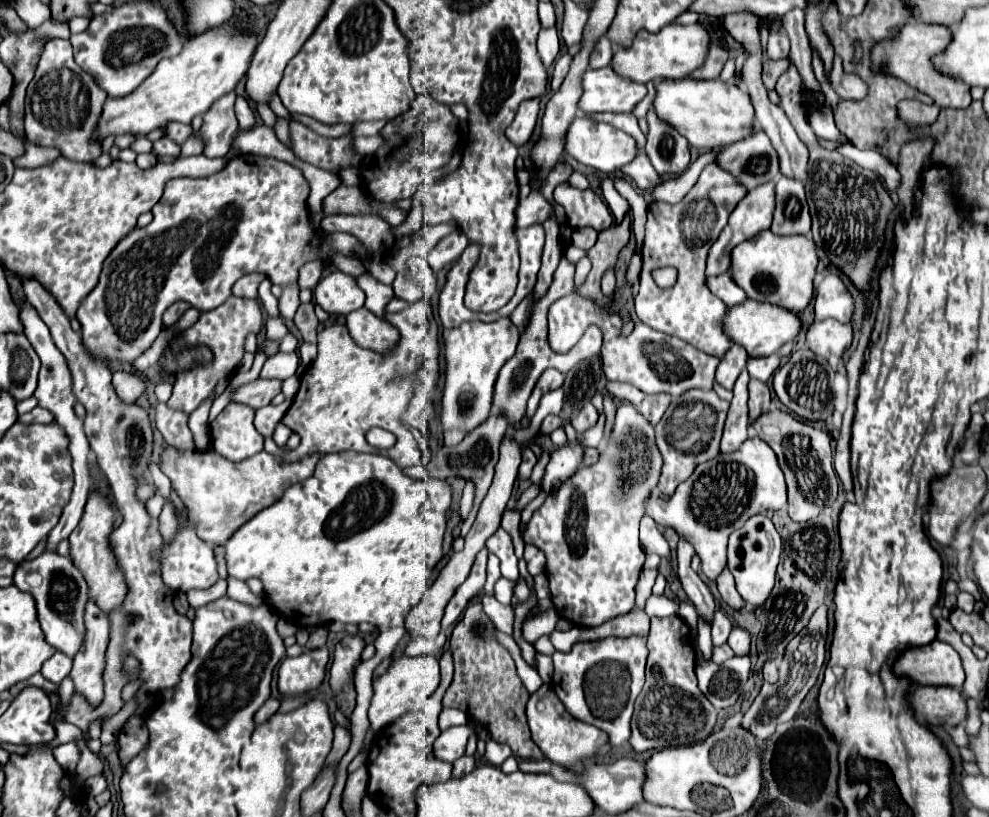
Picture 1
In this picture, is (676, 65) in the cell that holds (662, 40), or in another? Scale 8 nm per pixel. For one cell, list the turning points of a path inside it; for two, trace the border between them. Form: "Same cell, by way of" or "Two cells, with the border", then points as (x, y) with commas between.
Same cell, by way of (674, 71)

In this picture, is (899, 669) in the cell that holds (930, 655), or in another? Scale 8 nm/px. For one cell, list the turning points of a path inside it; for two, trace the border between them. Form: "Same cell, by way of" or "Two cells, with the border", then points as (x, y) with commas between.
Same cell, by way of (916, 666)

